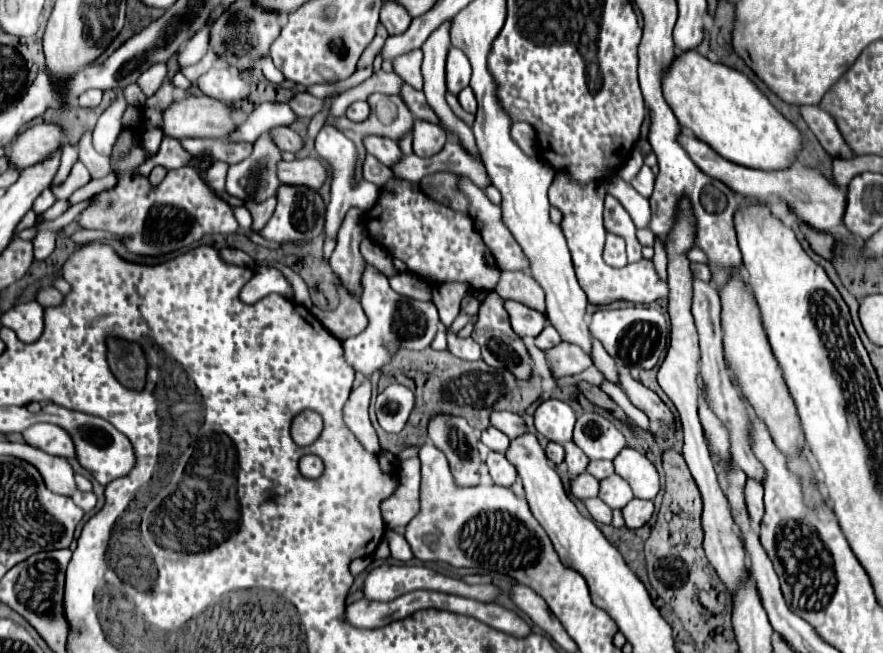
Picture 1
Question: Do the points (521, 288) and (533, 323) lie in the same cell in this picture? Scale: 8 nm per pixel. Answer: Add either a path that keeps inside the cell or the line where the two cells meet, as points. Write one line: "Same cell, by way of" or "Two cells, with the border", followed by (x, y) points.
Two cells, with the border (504, 300), (516, 300), (517, 302), (520, 302), (521, 304), (528, 306), (530, 309), (537, 310), (538, 313), (541, 313), (544, 317), (546, 317)

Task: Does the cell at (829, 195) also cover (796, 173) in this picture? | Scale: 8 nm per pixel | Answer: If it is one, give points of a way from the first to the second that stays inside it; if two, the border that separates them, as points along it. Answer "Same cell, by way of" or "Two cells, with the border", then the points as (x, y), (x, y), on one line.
Same cell, by way of (809, 190)

